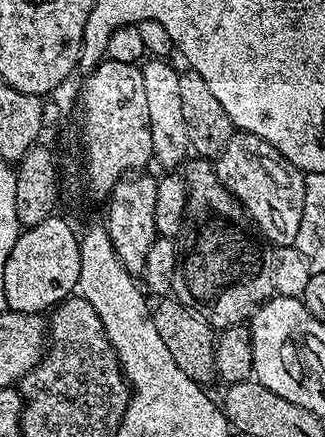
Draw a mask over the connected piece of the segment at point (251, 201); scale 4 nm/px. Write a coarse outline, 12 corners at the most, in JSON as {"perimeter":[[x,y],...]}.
{"perimeter":[[236,131],[214,161],[260,236],[291,246],[304,172]]}

